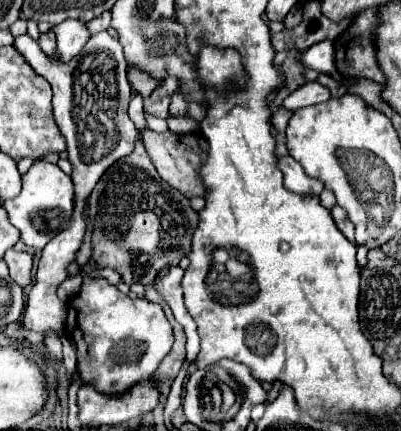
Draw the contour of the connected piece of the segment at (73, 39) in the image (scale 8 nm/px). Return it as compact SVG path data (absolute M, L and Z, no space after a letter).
M67 20L63 22L63 28L57 28L55 36L57 36L57 52L61 56L61 62L69 62L83 50L85 42L89 40L89 30L85 24L77 20Z

